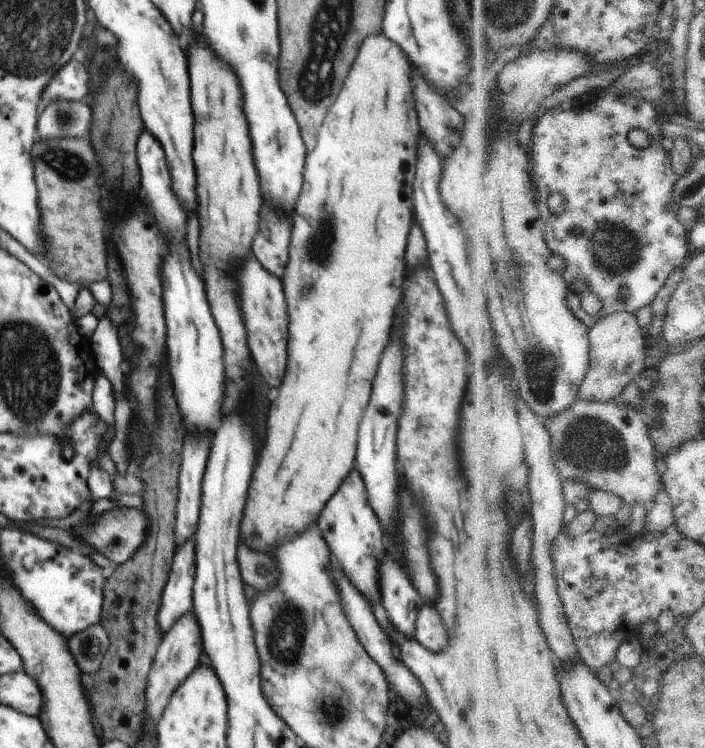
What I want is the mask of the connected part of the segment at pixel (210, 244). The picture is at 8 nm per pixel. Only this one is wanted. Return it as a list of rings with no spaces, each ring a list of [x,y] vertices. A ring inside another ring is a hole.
[[[196,34],[196,42],[188,50],[188,74],[190,74],[190,100],[196,122],[194,138],[194,164],[198,178],[200,198],[200,258],[206,274],[206,294],[212,306],[212,316],[222,334],[224,362],[228,374],[224,412],[238,410],[240,398],[244,398],[244,368],[250,358],[246,344],[246,330],[242,324],[240,308],[232,298],[234,282],[224,278],[224,270],[250,252],[252,240],[258,230],[258,212],[262,206],[258,170],[252,158],[252,140],[248,134],[248,122],[242,110],[242,88],[232,66],[216,58],[206,40]]]

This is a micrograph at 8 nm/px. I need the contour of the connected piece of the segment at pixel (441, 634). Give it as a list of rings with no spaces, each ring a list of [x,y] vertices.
[[[422,606],[416,620],[414,636],[422,646],[434,652],[440,652],[448,646],[448,630],[444,628],[444,620],[434,606]]]

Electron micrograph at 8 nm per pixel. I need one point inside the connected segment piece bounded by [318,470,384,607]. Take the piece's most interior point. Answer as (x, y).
(348, 524)

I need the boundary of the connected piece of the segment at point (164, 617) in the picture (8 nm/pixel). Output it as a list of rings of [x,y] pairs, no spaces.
[[[185,542],[175,551],[172,568],[161,596],[157,623],[162,637],[177,619],[193,610],[194,542]]]

